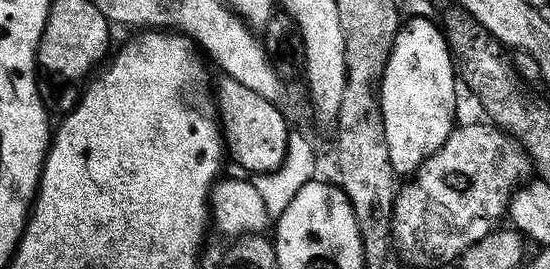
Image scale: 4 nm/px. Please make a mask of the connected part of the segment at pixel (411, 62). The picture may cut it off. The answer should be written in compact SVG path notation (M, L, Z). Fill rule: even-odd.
M407 17L399 25L382 73L380 101L384 140L388 144L388 160L398 176L409 176L418 170L420 164L448 140L456 125L456 63L443 31L439 27L437 30L432 22L429 17Z

